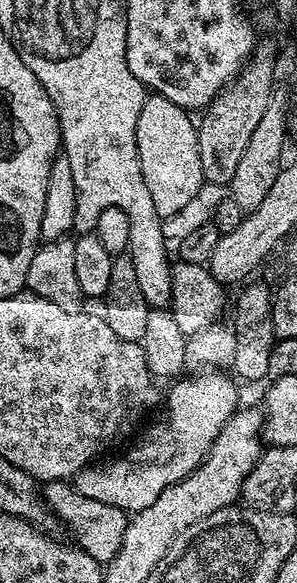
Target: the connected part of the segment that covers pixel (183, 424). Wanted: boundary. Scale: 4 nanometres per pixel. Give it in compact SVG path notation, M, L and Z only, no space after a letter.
M200 374L190 378L181 378L168 389L173 395L173 436L177 436L177 451L161 468L151 470L124 470L118 463L113 468L107 468L97 462L81 469L72 477L71 483L79 494L86 495L98 502L119 507L126 514L142 512L163 494L172 484L177 484L185 476L191 475L209 453L210 446L215 442L219 430L229 421L229 380L225 374Z

